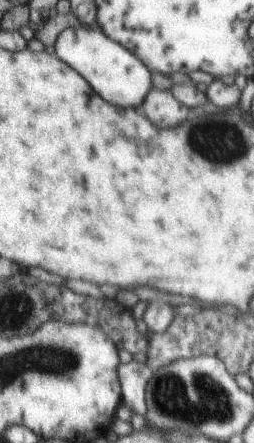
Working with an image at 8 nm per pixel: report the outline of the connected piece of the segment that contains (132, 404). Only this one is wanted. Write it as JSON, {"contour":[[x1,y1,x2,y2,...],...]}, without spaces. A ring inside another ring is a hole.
{"contour":[[132,360,119,368,122,385,122,406,124,409,135,411,143,418,147,415,145,392,154,375,153,370,146,364]]}

